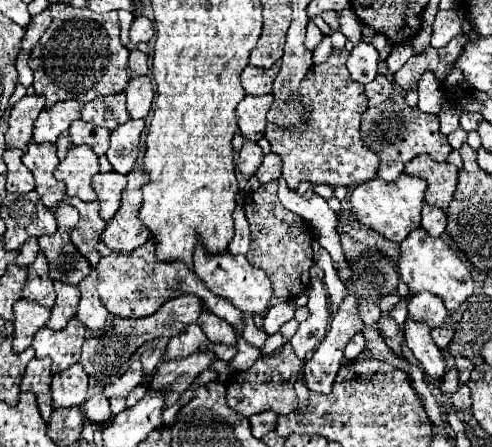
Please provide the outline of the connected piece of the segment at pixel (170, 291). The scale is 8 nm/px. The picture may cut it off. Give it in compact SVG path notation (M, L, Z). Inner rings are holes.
M102 242L98 244L100 252L100 262L96 266L98 272L98 282L96 288L100 292L100 300L106 306L106 310L112 316L120 318L142 318L154 314L164 302L180 296L180 294L194 294L202 298L208 304L208 310L232 324L234 328L242 330L242 312L226 302L224 298L218 298L212 290L206 288L206 284L184 264L184 262L158 262L158 256L154 254L154 242L142 244L138 250L132 250L130 254L118 254L104 246Z

